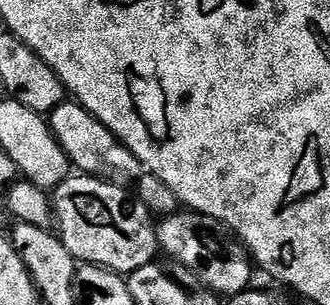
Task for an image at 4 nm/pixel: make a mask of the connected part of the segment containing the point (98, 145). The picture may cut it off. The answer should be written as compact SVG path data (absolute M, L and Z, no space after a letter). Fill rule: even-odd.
M67 99L57 105L48 114L50 130L56 135L60 147L64 147L64 155L68 155L71 166L79 174L87 177L99 177L102 181L110 181L114 185L130 187L142 176L144 170L140 159L124 147L124 143L100 119L96 119L82 105L73 99Z

